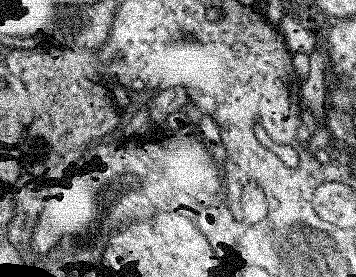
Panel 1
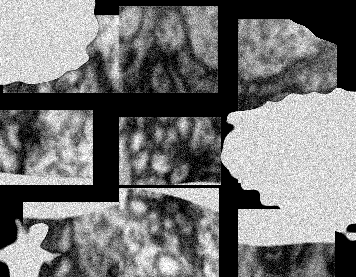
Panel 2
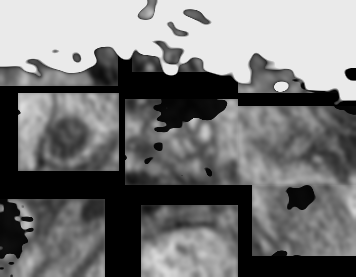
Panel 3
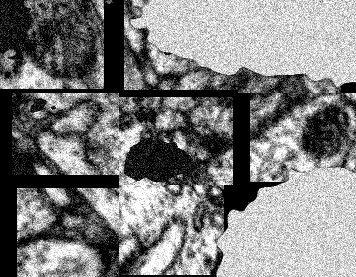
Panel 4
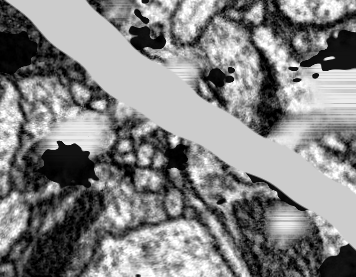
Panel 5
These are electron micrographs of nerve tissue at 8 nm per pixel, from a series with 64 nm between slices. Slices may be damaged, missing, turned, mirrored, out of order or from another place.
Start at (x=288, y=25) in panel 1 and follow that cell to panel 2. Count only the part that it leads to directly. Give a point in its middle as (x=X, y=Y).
(x=8, y=159)

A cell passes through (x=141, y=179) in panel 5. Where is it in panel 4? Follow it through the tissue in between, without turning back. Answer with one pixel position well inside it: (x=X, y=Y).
(x=165, y=120)

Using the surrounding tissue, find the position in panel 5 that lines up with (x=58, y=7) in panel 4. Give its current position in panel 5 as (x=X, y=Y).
(x=281, y=254)

